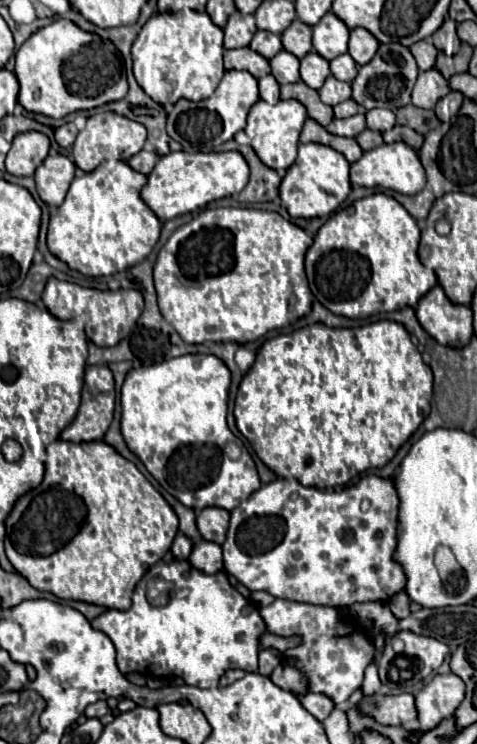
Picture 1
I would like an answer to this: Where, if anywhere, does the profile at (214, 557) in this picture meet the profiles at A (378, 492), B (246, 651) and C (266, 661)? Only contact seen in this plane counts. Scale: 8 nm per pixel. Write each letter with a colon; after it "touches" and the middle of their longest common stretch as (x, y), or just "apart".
A: touches (222, 556)
B: touches (202, 570)
C: apart

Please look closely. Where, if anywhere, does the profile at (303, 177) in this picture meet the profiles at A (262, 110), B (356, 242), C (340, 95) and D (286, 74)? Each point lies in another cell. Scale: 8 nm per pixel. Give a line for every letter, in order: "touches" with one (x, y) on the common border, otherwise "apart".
A: touches (294, 161)
B: touches (335, 210)
C: apart
D: apart

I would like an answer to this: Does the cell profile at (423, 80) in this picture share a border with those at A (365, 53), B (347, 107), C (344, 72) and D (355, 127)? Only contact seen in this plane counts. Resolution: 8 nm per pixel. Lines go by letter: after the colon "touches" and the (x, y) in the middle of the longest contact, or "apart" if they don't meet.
A: apart
B: apart
C: apart
D: apart

